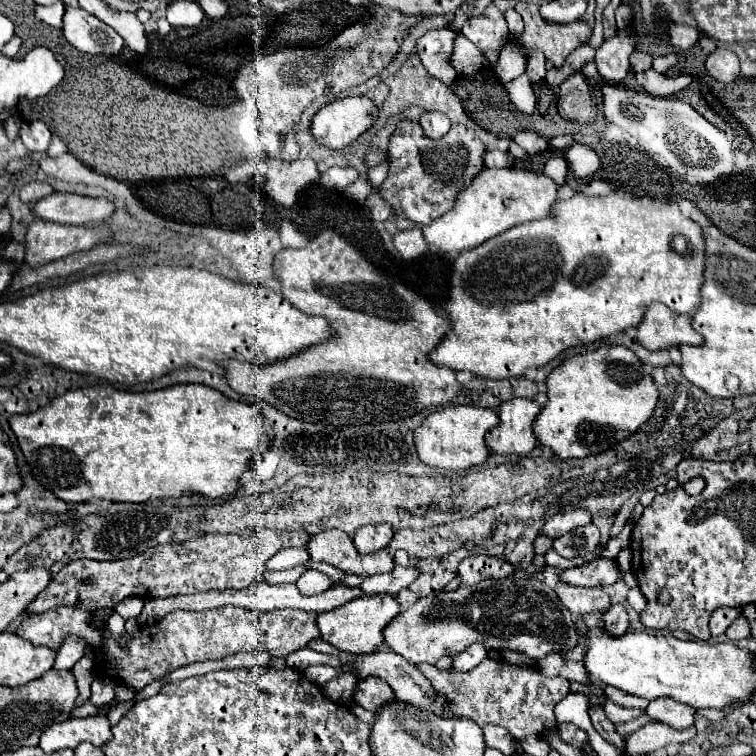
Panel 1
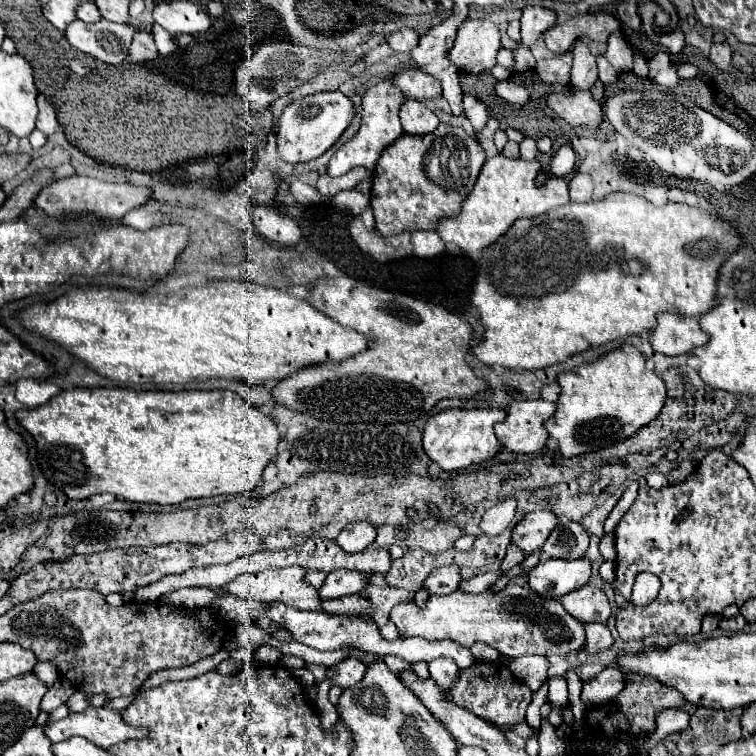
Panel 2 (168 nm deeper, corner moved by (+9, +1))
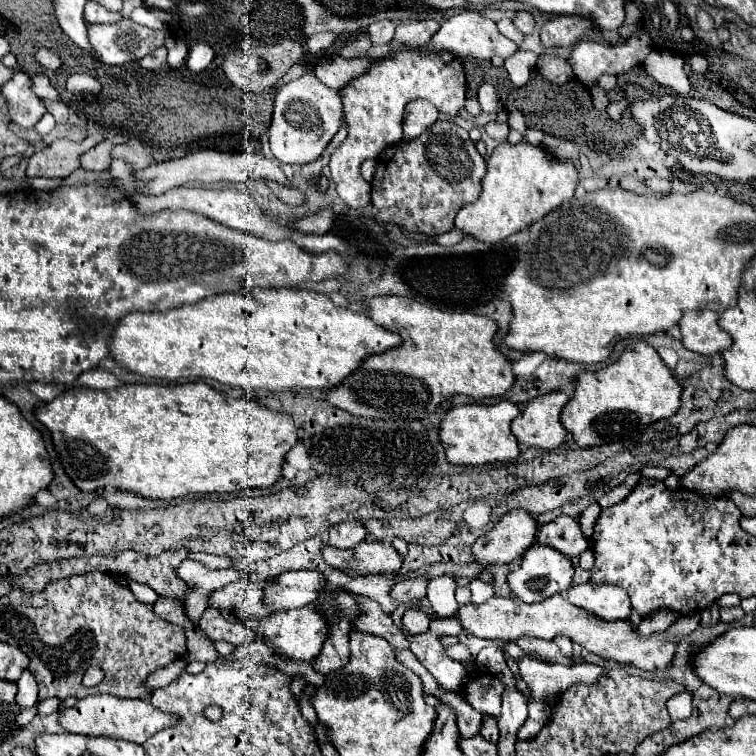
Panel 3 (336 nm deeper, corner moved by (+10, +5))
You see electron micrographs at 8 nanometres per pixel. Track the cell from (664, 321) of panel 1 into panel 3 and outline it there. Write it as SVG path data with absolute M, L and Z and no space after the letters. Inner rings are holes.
M685 311L679 321L681 341L689 351L697 351L701 355L715 355L731 345L731 337L719 329L717 313L703 311Z

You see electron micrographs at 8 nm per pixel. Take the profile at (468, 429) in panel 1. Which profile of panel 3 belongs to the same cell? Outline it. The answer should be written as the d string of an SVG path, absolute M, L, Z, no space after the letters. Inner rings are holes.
M501 401L497 405L457 405L449 409L441 421L441 445L445 445L445 455L449 463L455 465L483 465L493 461L515 461L519 455L519 443L513 437L509 423L521 413L515 403Z

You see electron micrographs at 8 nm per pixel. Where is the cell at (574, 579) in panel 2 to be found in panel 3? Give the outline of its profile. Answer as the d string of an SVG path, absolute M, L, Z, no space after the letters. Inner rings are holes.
M533 545L521 559L521 567L517 571L511 571L509 575L509 587L513 595L517 595L521 601L537 603L545 597L551 597L555 593L565 593L573 585L575 565L569 557L561 557L555 549L549 549L545 545Z

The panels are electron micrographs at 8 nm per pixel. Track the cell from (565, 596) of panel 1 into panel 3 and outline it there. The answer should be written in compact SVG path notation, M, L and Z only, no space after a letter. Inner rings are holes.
M583 583L567 591L567 601L607 621L627 619L631 615L631 603L625 589L615 585Z

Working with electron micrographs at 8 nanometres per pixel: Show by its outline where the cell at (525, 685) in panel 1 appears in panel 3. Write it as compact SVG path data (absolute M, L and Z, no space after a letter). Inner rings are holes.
M483 671L475 675L473 679L469 679L461 697L473 709L497 717L497 713L501 713L501 693L503 691L505 691L505 685L501 685L501 681L497 681L497 677L493 677L491 673Z

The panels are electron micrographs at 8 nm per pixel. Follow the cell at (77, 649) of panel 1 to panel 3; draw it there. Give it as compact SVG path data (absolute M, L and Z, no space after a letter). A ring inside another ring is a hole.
M25 669L25 673L19 677L17 685L19 685L19 695L17 695L19 707L31 707L39 701L39 683L29 669Z

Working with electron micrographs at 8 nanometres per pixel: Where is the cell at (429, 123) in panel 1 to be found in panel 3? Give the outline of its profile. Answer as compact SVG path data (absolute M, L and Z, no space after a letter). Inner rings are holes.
M411 101L405 107L403 121L403 140L412 140L419 137L425 129L429 129L437 121L437 107L429 101Z

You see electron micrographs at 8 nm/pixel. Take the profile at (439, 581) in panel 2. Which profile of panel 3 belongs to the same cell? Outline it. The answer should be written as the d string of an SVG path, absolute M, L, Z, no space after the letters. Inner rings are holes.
M417 575L417 577L411 577L411 579L403 579L393 587L391 595L399 603L409 603L409 601L415 601L415 599L423 599L425 593L427 593L429 581L431 579L427 575Z

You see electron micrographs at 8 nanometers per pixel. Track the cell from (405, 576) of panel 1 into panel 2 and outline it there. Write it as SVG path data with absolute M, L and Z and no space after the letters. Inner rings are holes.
M336 569L326 575L322 587L318 589L320 599L338 599L342 595L350 593L360 593L362 587L370 581L370 575L364 573L354 573L350 569Z

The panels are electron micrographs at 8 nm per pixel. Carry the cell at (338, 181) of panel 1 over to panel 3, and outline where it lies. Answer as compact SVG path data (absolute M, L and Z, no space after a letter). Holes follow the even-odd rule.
M399 49L395 55L379 61L343 91L343 119L349 125L347 139L333 151L329 161L331 181L339 197L351 209L363 209L371 203L371 185L361 177L359 167L365 159L377 157L385 147L403 139L403 109L413 99L431 101L441 113L455 117L465 105L465 73L461 61L451 53L423 53L419 49Z

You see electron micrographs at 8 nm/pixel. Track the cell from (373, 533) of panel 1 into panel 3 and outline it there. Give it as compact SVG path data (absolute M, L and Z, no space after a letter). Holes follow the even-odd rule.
M341 521L329 529L329 545L337 549L353 549L365 539L367 531L361 521Z

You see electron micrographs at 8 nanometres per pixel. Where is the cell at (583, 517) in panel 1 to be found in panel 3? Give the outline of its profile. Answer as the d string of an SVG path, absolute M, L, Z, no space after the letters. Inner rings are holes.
M525 509L509 511L489 533L479 537L473 545L475 561L483 565L511 563L527 553L537 537L539 523Z

